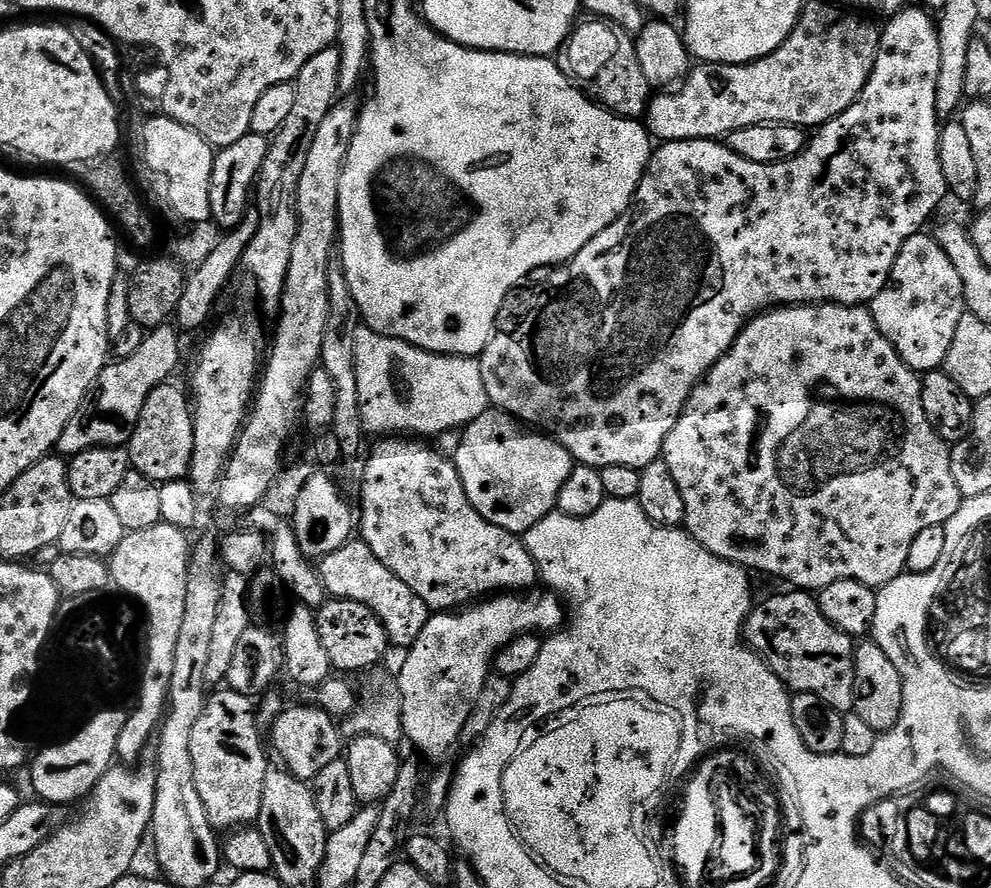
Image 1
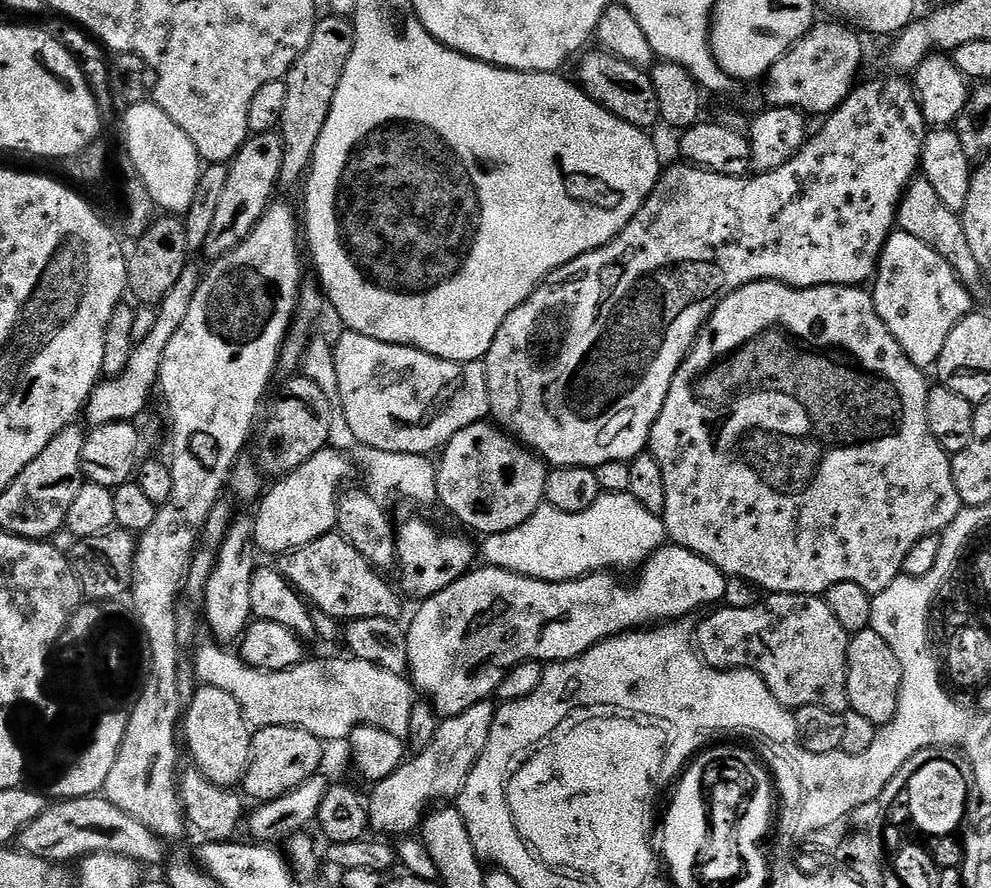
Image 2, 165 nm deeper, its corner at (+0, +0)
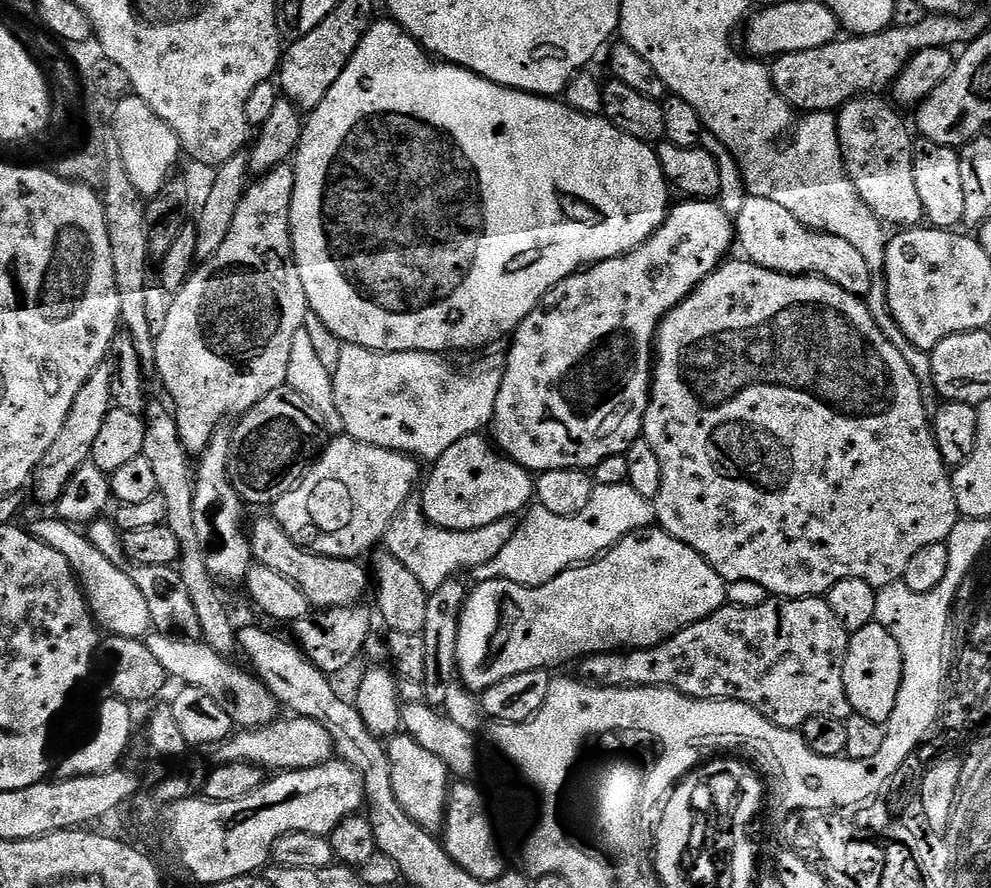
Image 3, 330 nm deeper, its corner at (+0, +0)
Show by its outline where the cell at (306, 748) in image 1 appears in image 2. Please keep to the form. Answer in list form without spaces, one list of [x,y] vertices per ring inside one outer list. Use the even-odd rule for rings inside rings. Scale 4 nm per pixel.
[[[266,726],[255,729],[252,733],[250,762],[242,781],[243,795],[249,801],[256,800],[252,802],[261,805],[290,794],[290,790],[302,786],[302,782],[321,771],[324,748],[325,741],[310,734],[310,730],[294,726]]]

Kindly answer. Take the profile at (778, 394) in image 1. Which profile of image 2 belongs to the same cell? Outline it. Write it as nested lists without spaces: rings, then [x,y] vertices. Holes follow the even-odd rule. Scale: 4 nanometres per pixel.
[[[756,280],[753,284],[747,284],[734,290],[734,294],[721,300],[719,306],[714,309],[712,317],[704,323],[704,327],[701,328],[695,342],[692,343],[688,357],[678,366],[678,374],[674,374],[674,378],[670,382],[670,394],[666,394],[666,402],[662,406],[662,414],[658,414],[648,439],[648,448],[652,457],[656,459],[658,466],[662,466],[662,479],[666,486],[666,506],[662,519],[667,539],[675,547],[685,548],[706,558],[711,564],[718,566],[718,570],[722,570],[725,576],[729,578],[737,576],[740,580],[749,580],[750,583],[765,588],[763,591],[768,594],[785,592],[799,596],[823,597],[830,590],[830,586],[838,586],[838,582],[854,582],[854,586],[862,586],[862,590],[873,594],[886,590],[886,586],[890,586],[890,582],[894,582],[903,573],[906,554],[910,554],[914,542],[927,536],[943,533],[944,529],[950,526],[950,522],[954,522],[954,518],[960,513],[962,507],[960,495],[954,486],[949,453],[944,452],[942,446],[934,438],[934,434],[930,434],[930,422],[926,422],[926,398],[930,381],[924,376],[927,375],[918,366],[914,366],[914,362],[910,362],[910,358],[906,358],[906,354],[902,350],[902,346],[898,346],[894,334],[890,334],[890,330],[886,330],[886,322],[882,322],[882,318],[878,318],[878,310],[872,301],[871,291],[865,290],[863,287],[847,288],[841,284],[823,284],[817,288],[791,288],[788,284],[779,284],[777,280]]]

